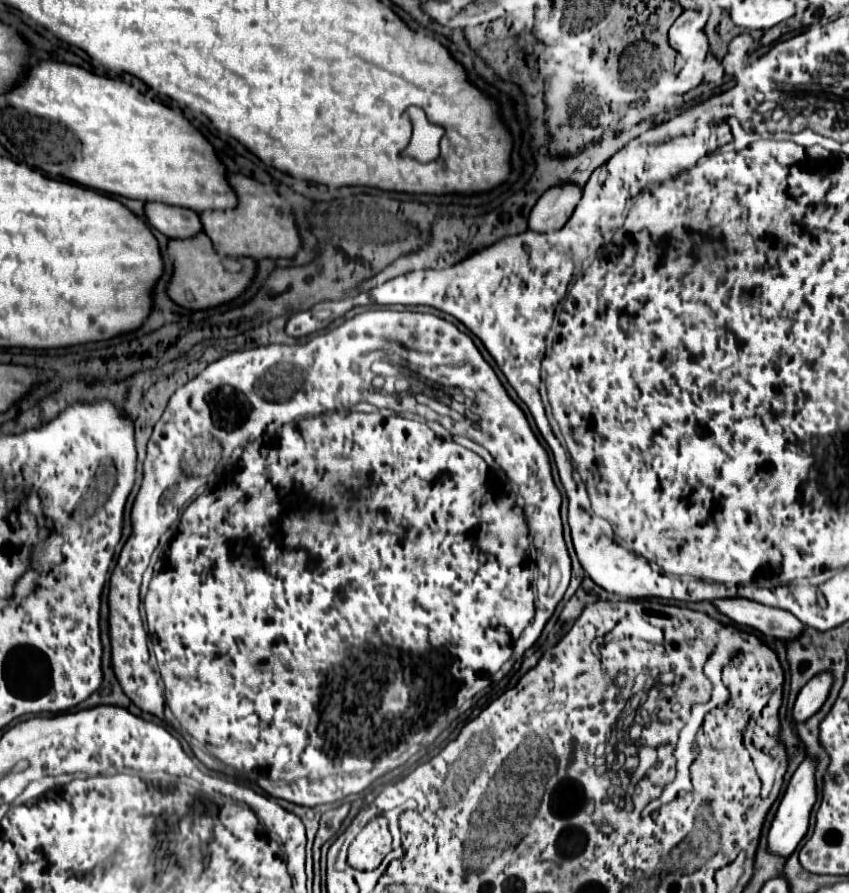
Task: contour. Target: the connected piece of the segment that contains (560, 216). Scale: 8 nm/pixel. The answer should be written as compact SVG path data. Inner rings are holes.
M565 182L549 188L535 204L529 216L529 228L535 232L559 230L571 218L583 190L575 182Z

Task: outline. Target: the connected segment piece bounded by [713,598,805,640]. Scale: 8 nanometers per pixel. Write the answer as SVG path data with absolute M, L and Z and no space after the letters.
M729 598L729 600L715 600L713 602L725 616L729 616L733 622L755 628L767 636L773 636L777 640L791 640L799 638L803 634L805 624L799 622L791 612L763 606L759 602L751 602L745 598Z

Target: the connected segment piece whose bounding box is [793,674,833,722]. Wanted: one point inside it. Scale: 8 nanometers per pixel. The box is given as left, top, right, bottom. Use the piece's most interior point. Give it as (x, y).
(813, 694)

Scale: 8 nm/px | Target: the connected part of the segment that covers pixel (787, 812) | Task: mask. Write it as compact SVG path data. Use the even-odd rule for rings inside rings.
M805 758L801 762L801 766L795 770L795 774L793 774L793 778L791 778L791 782L781 798L781 804L779 804L777 814L773 818L771 830L769 830L769 852L779 854L779 856L791 856L791 852L797 848L797 844L805 836L807 826L809 826L809 814L811 814L811 808L817 800L815 766L817 766L817 762L813 758Z

